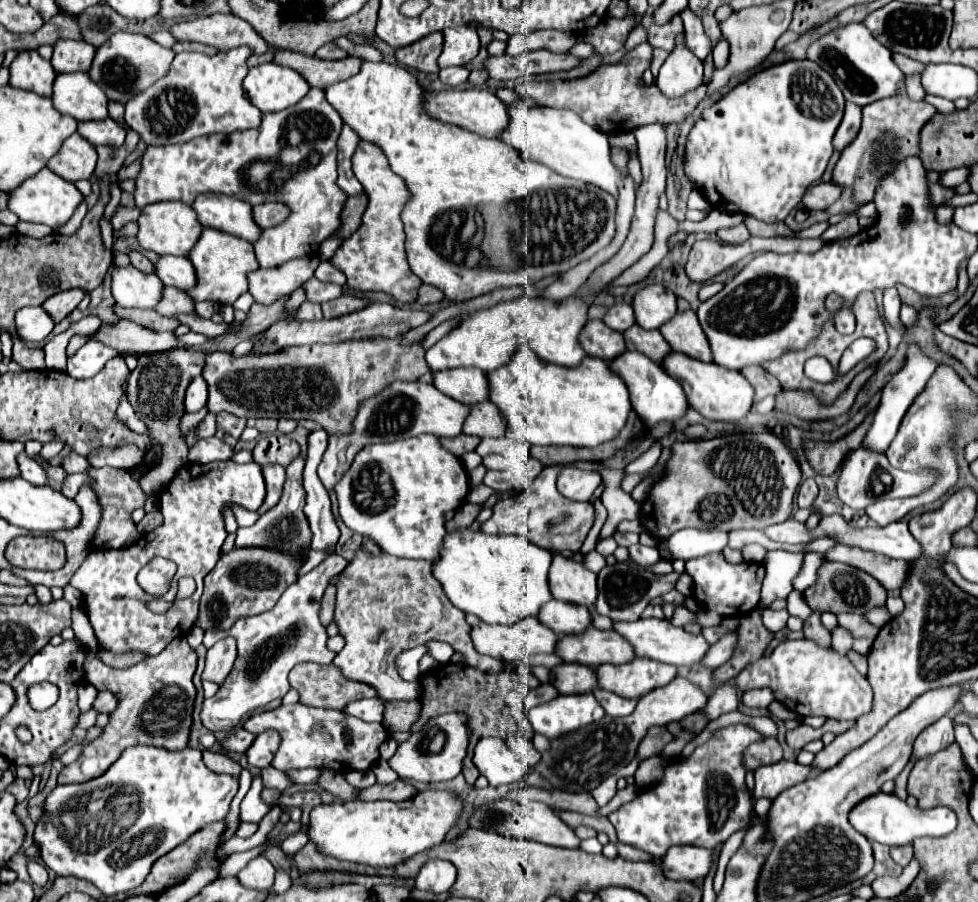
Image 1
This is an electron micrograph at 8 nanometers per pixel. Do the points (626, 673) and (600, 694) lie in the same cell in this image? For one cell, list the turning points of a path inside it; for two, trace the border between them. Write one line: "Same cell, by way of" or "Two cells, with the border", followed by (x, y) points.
Two cells, with the border (598, 688), (606, 689), (606, 691), (612, 691), (612, 693), (615, 693), (620, 697), (626, 697), (626, 699), (638, 699)

